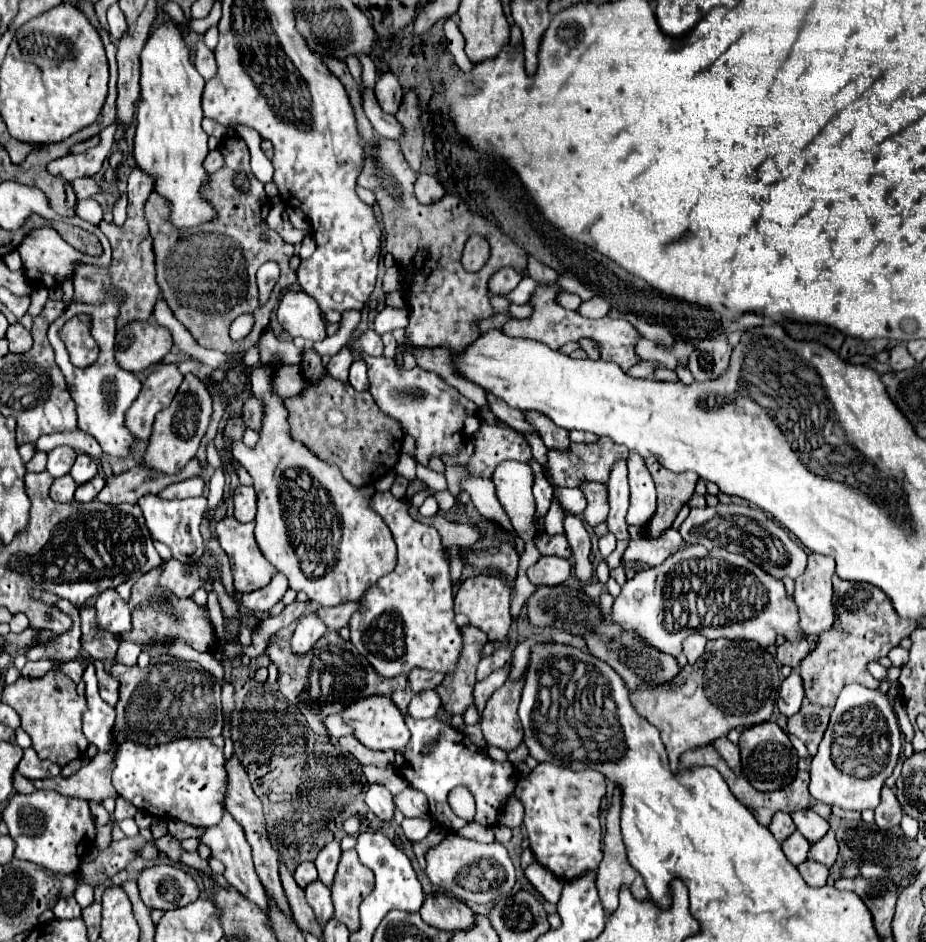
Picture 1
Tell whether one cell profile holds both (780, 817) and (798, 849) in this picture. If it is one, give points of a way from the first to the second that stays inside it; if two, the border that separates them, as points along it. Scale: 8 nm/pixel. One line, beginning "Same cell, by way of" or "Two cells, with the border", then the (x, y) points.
Two cells, with the border (781, 844), (782, 841), (784, 841), (784, 839), (787, 839), (790, 835), (792, 835), (792, 833), (794, 833), (794, 831), (797, 830)

